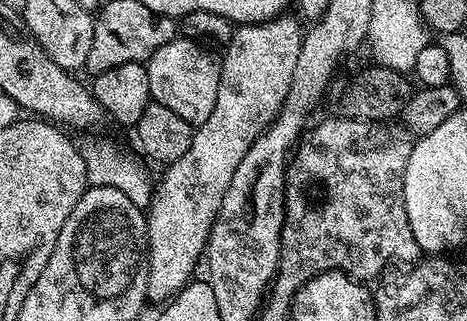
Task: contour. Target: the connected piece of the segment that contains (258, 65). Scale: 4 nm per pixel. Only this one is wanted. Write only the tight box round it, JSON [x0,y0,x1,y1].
[145,16,303,305]

